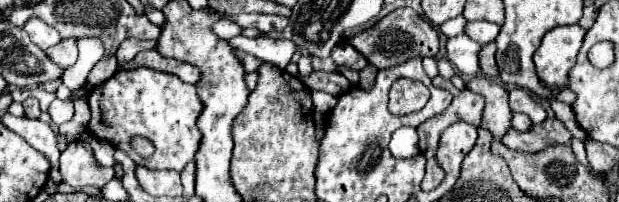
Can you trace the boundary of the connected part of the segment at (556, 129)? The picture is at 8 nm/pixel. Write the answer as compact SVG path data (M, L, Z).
M556 117L546 119L540 125L532 125L528 131L520 133L516 129L508 129L506 135L502 137L502 143L508 145L510 149L520 149L520 151L540 151L546 149L548 145L566 145L570 143L570 131L564 127L562 121Z

